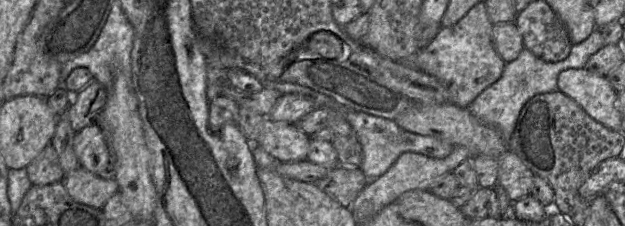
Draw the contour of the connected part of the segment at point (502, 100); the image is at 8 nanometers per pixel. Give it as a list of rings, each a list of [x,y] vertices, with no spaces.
[[[595,28],[586,40],[572,45],[567,58],[558,62],[546,62],[524,48],[515,60],[505,65],[501,77],[483,90],[468,109],[481,122],[495,128],[508,142],[526,102],[535,95],[557,91],[557,79],[562,71],[585,68],[589,58],[604,45],[605,42],[600,30]]]

